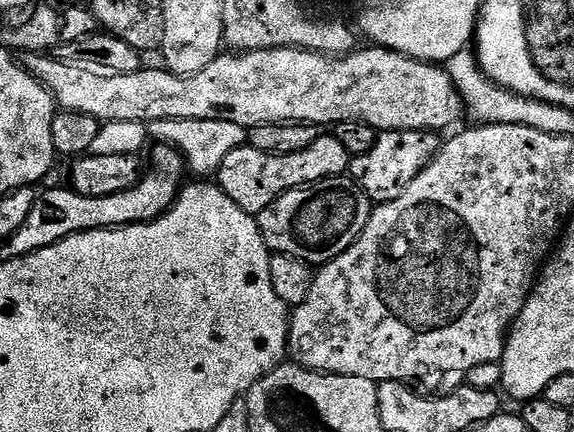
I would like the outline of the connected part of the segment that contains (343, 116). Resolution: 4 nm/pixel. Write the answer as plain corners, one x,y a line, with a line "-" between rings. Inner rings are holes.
372,45
371,50
356,49
350,54
342,56
332,56
329,54
318,54
315,50
301,50
297,46
282,46
276,50
245,50
242,52
223,52
219,57
209,64
209,68
201,68
193,76
177,76
172,74
166,68
159,70
150,70
144,68
133,72
132,74
117,74
106,68
100,68
95,64
84,64
82,61
62,62
59,58
47,58
43,52
27,52
22,55
22,65
26,66
32,76
42,84
45,89
55,97
58,109
72,114
84,114
90,118
97,119
100,124
104,122
116,122
117,120
133,120
148,124
162,118
196,118
197,120
209,120
210,118
221,118
225,121
232,121
233,124
239,124
246,128
269,124
270,122
314,122
316,126
323,128
325,124
334,124
336,122
364,122
369,124
376,132
382,131
400,131
400,130
426,130
443,132
446,126
451,126
458,120
459,114
464,113
465,102
456,86
454,80
447,75
446,69
442,65
434,62
422,62
416,58
410,58
404,54
399,54
396,50
384,50
382,46

